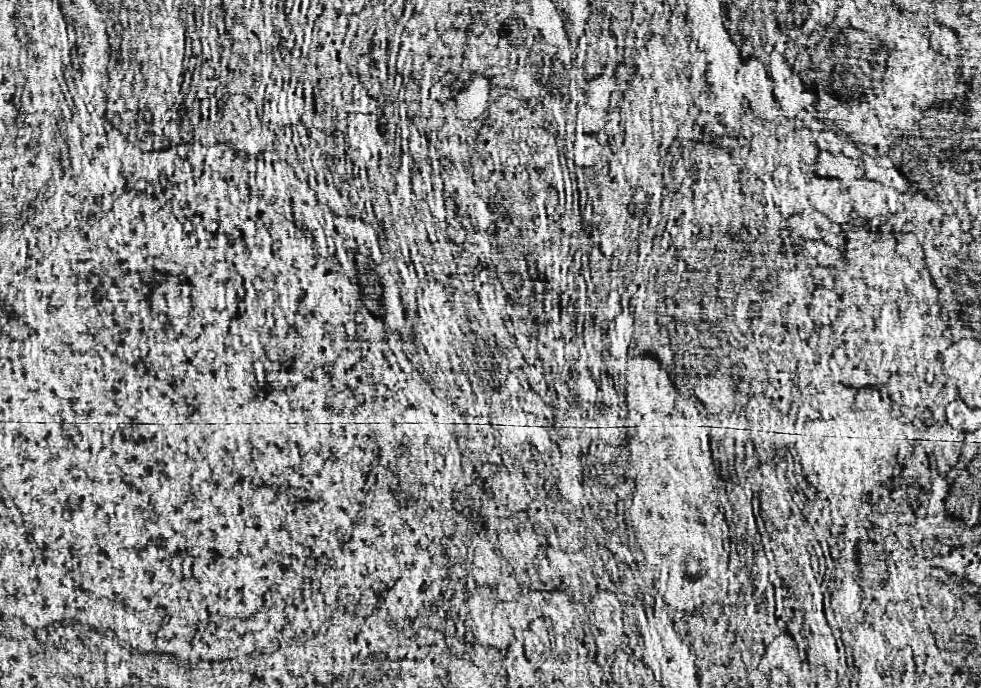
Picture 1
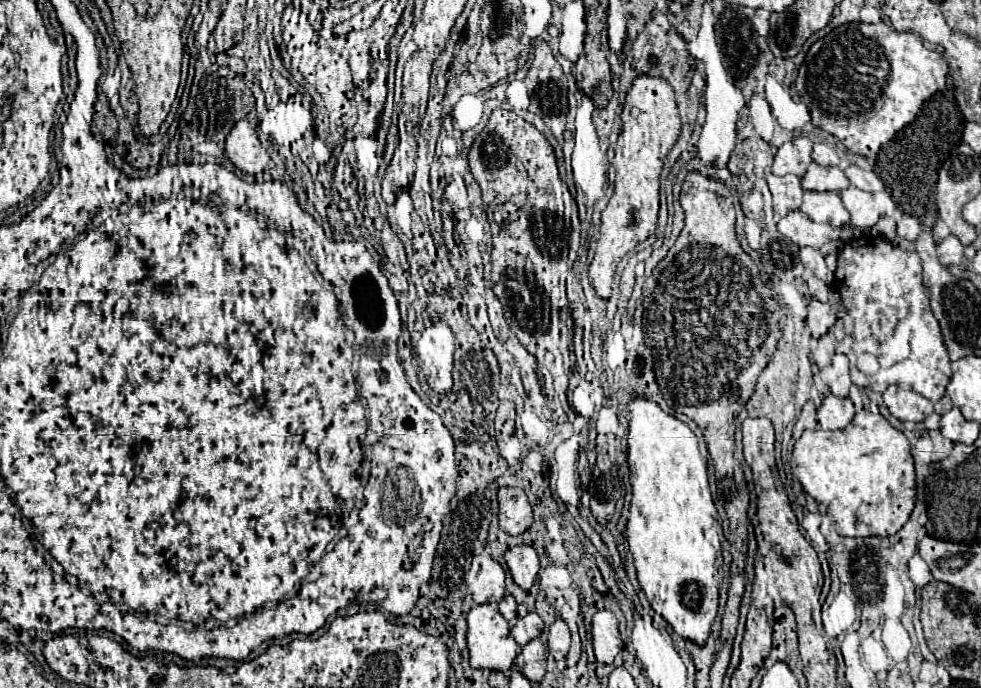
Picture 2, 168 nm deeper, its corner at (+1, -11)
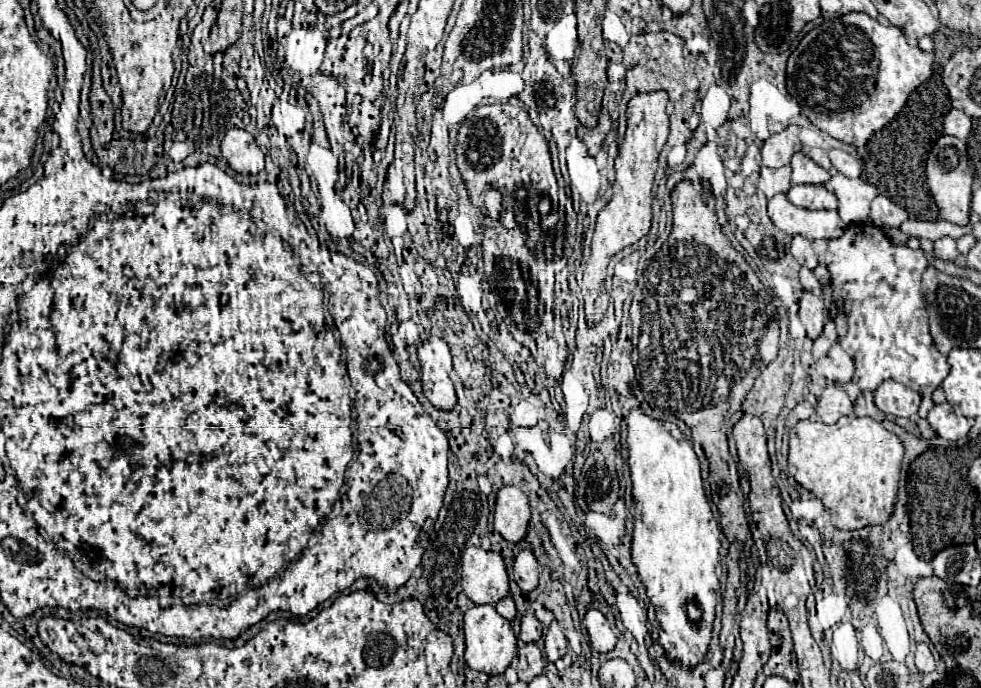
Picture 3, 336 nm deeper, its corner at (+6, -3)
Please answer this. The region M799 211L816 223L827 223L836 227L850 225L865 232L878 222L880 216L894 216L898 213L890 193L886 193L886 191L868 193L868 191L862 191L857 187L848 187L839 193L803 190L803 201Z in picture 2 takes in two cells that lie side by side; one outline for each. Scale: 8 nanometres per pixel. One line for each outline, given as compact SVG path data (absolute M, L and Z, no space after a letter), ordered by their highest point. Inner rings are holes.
M848 187L839 195L850 214L849 225L865 232L878 222L880 216L894 216L898 213L893 198L886 191L868 193L857 187Z
M803 190L803 201L799 211L807 215L811 221L836 227L849 225L850 221L850 214L836 192Z

